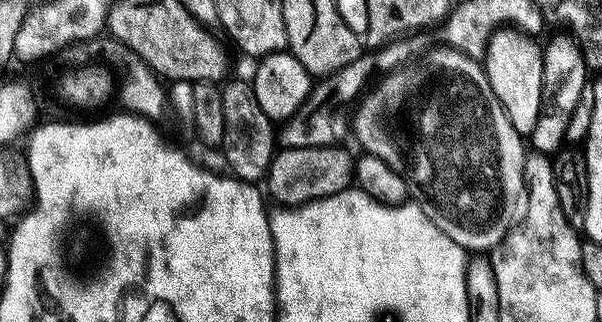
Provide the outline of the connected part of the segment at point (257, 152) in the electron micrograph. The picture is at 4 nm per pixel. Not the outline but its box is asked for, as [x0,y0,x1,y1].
[221,80,279,183]

